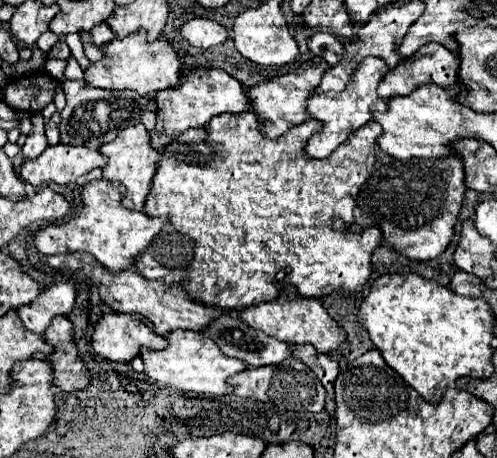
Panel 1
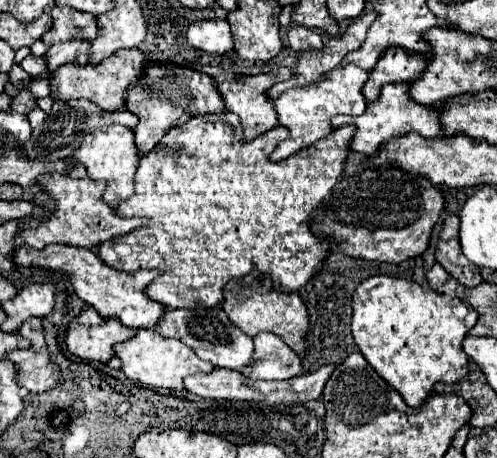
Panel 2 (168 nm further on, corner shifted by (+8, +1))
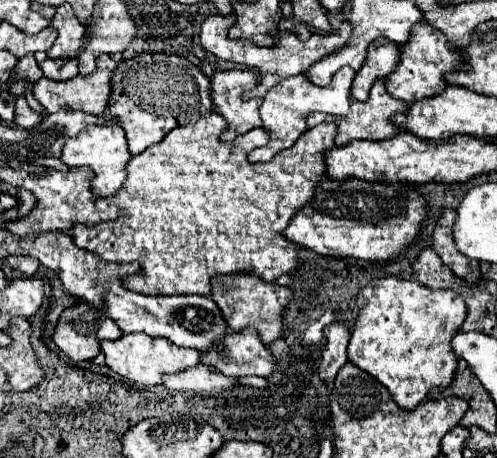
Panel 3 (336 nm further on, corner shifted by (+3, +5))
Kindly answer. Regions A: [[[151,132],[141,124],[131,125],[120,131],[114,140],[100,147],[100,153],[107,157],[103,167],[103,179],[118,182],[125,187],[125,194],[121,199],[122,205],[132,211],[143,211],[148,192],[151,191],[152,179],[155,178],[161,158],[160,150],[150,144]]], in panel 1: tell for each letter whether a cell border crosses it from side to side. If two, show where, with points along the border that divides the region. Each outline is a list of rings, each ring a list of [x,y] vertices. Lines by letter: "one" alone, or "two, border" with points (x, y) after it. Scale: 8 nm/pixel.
A: one

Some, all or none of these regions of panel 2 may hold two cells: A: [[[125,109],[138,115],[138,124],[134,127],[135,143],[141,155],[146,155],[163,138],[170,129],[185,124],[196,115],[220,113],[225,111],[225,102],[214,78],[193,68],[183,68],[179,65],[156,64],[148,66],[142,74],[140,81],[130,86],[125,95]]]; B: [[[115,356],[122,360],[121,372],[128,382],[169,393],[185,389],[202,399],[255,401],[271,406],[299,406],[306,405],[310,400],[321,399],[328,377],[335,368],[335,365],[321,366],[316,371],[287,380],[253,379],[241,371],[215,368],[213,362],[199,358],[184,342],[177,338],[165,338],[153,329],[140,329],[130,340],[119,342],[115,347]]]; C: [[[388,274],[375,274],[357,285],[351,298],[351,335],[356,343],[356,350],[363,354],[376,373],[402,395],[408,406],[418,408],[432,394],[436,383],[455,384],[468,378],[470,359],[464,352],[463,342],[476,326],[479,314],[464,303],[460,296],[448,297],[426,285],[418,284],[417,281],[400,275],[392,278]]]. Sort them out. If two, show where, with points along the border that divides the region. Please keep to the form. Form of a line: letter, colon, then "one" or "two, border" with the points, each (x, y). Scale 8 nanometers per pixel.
A: one
B: two, border (215, 369), (205, 373), (189, 374), (183, 380), (185, 388)
C: one

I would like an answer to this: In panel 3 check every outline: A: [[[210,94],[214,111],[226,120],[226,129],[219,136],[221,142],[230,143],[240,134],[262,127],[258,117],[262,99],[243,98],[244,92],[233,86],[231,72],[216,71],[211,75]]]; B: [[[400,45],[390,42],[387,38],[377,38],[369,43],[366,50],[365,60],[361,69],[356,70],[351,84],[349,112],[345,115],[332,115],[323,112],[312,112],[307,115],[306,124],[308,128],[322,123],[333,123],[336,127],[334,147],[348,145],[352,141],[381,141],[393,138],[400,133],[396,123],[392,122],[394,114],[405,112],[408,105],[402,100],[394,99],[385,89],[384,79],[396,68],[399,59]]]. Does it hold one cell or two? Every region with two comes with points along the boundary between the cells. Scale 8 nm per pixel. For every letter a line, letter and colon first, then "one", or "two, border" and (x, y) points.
A: one
B: two, border (383, 79), (378, 79), (370, 87), (368, 95), (363, 100), (352, 99)

